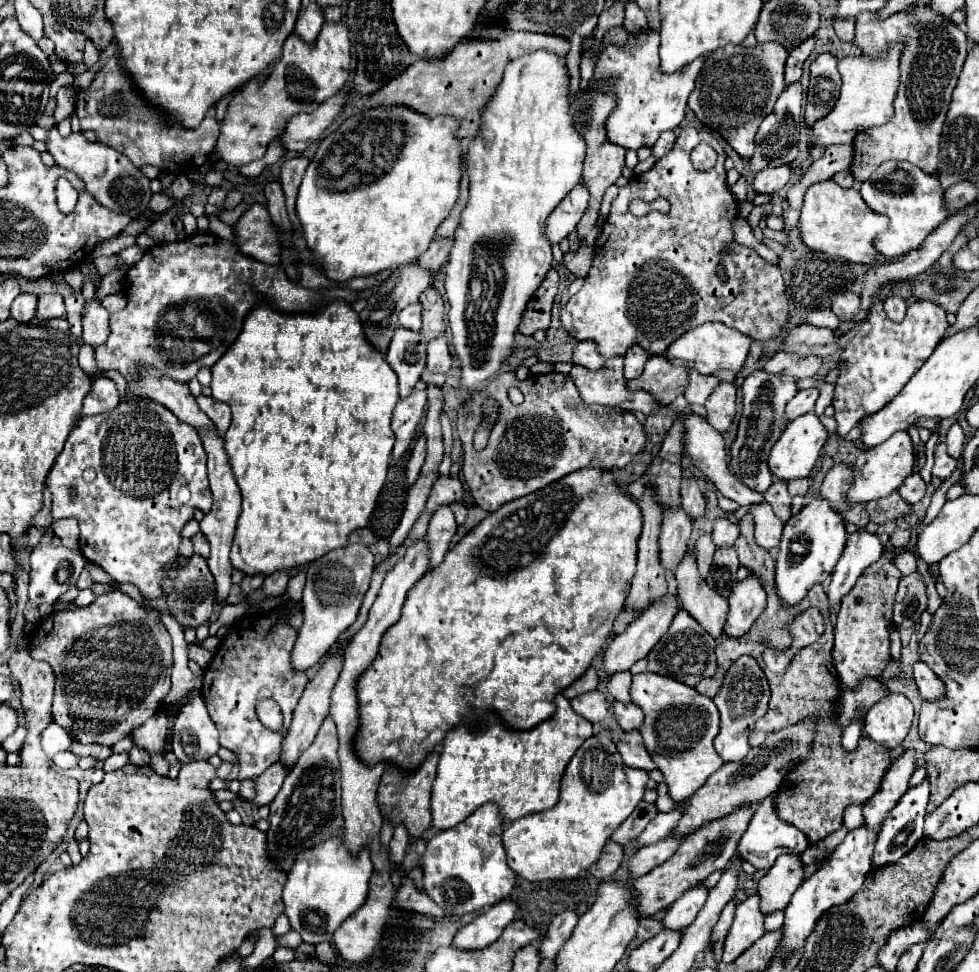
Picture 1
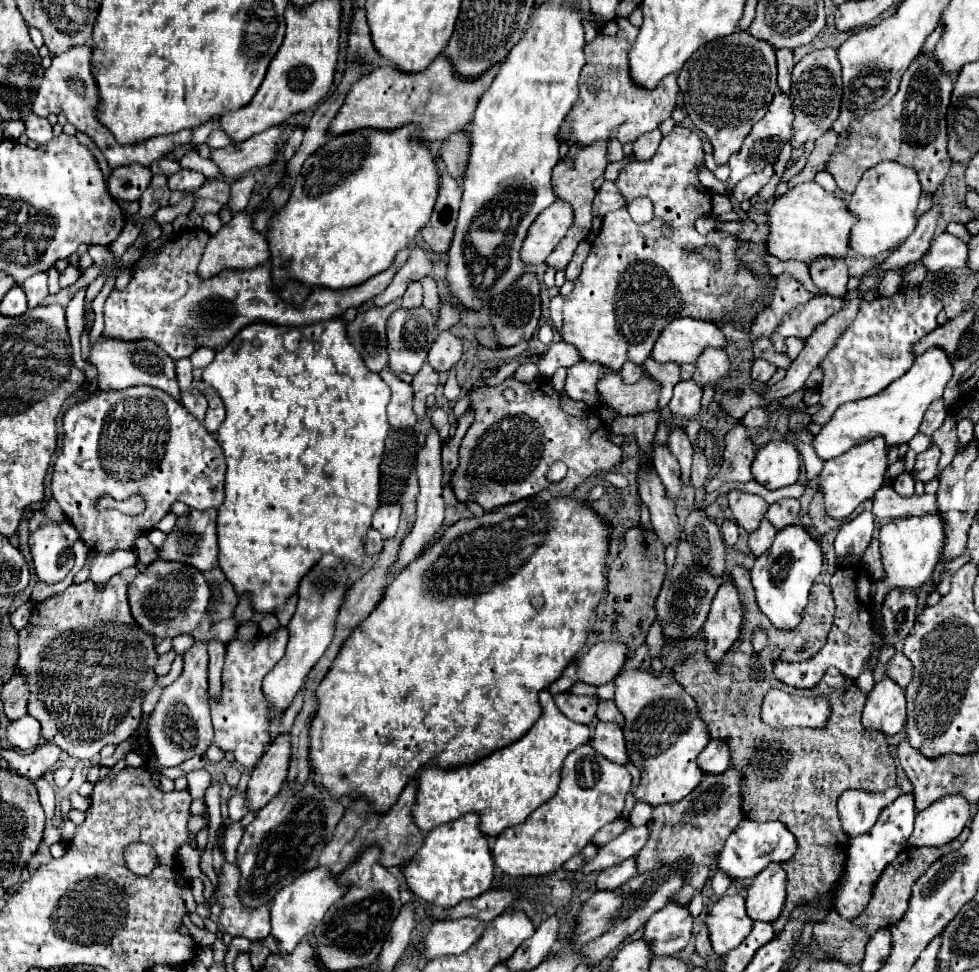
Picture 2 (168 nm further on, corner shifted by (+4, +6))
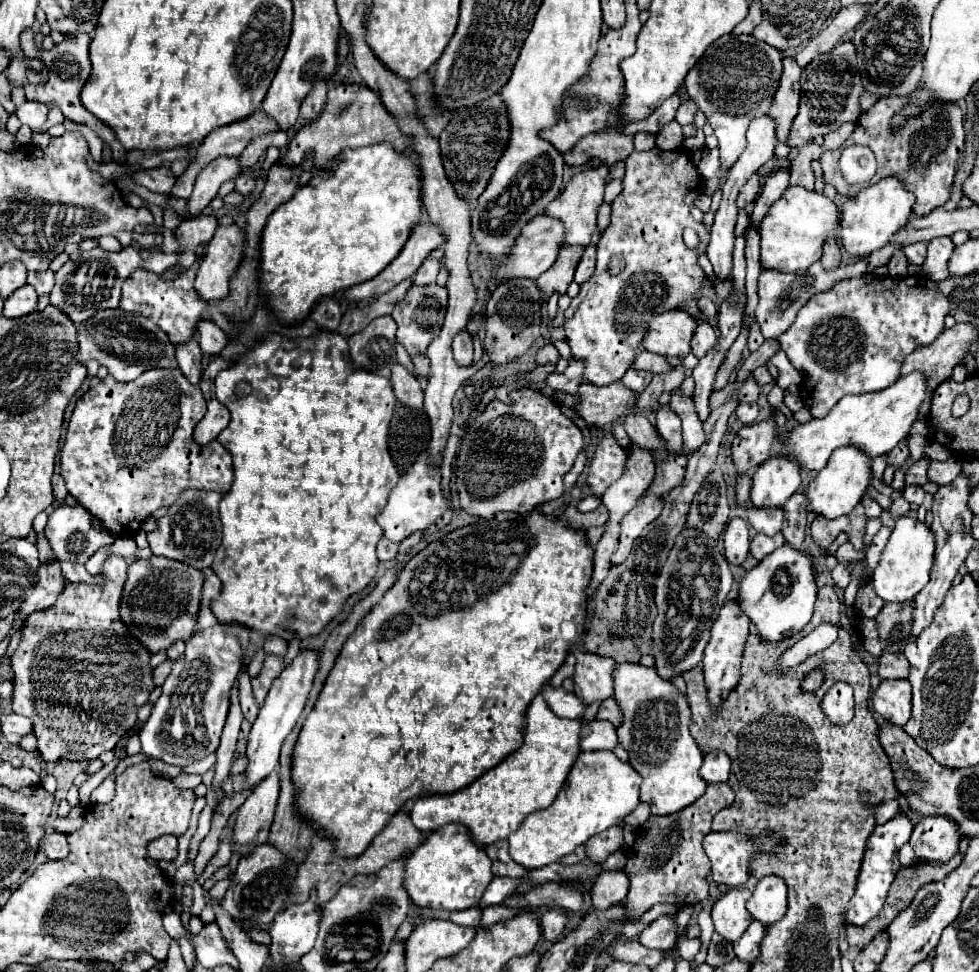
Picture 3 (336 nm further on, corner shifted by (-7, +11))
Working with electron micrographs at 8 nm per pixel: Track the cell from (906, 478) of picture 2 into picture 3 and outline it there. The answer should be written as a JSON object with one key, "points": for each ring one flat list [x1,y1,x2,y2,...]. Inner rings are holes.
{"points":[[907,485,905,487,905,491,903,491,903,497,909,501,909,503,917,503,917,505,921,505,921,501,923,501,923,487,921,485]]}

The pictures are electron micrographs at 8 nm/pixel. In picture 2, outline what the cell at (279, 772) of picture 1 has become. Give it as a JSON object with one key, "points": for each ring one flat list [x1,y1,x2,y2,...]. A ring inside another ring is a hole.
{"points":[[236,794,230,798,228,802,228,818,230,822,238,822,240,818,244,818,248,814,248,800,246,794]]}

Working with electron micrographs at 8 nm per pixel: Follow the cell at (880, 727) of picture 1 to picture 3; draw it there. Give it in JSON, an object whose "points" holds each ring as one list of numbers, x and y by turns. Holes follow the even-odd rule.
{"points":[[885,679,873,691,871,705,889,723,903,727,911,717,911,685,905,679]]}

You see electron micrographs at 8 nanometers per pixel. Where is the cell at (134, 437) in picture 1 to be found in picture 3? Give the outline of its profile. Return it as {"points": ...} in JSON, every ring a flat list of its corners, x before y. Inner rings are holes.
{"points":[[149,369,147,373,143,373,141,377,137,377,135,381,131,383,119,383,115,381,111,375,107,375,105,379,101,379,101,383,93,389,89,389,85,395,81,395,75,403,75,409,73,409,73,415,71,415,71,421,69,421,69,427,67,427,67,435,65,435,65,445,61,449,61,477,65,479,65,485,67,485,67,491,69,495,73,495,93,517,97,517,101,521,101,525,113,533,115,537,133,537,131,533,137,533,141,523,153,515,157,509,165,507,165,505,171,505,171,501,177,501,179,495,187,489,205,489,205,491,217,491,217,493,227,493,233,485,233,479,235,479,235,473,233,473,233,457,227,449,223,447,213,447,213,445,197,445,195,439,193,439,193,429,195,425,205,417,205,411,207,411,207,401,205,397,201,395,201,389,191,385,183,373,179,369]]}

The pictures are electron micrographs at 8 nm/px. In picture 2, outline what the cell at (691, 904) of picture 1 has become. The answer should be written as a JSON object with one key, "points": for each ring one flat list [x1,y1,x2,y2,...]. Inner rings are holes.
{"points":[[668,902,644,924,642,940,648,942,654,954,672,956,688,944,692,936,692,922,694,918,686,906]]}

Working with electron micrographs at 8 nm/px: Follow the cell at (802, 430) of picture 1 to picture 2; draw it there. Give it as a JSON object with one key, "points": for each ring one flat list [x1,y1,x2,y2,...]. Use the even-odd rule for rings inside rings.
{"points":[[796,434,768,442,752,462,752,476,758,484,768,490,778,490,790,486,798,480,800,454,794,446]]}

